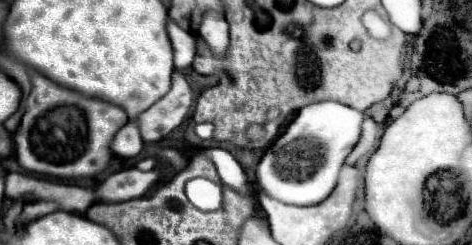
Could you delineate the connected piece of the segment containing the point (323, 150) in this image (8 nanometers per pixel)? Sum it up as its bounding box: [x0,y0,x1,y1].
[256,101,364,205]

